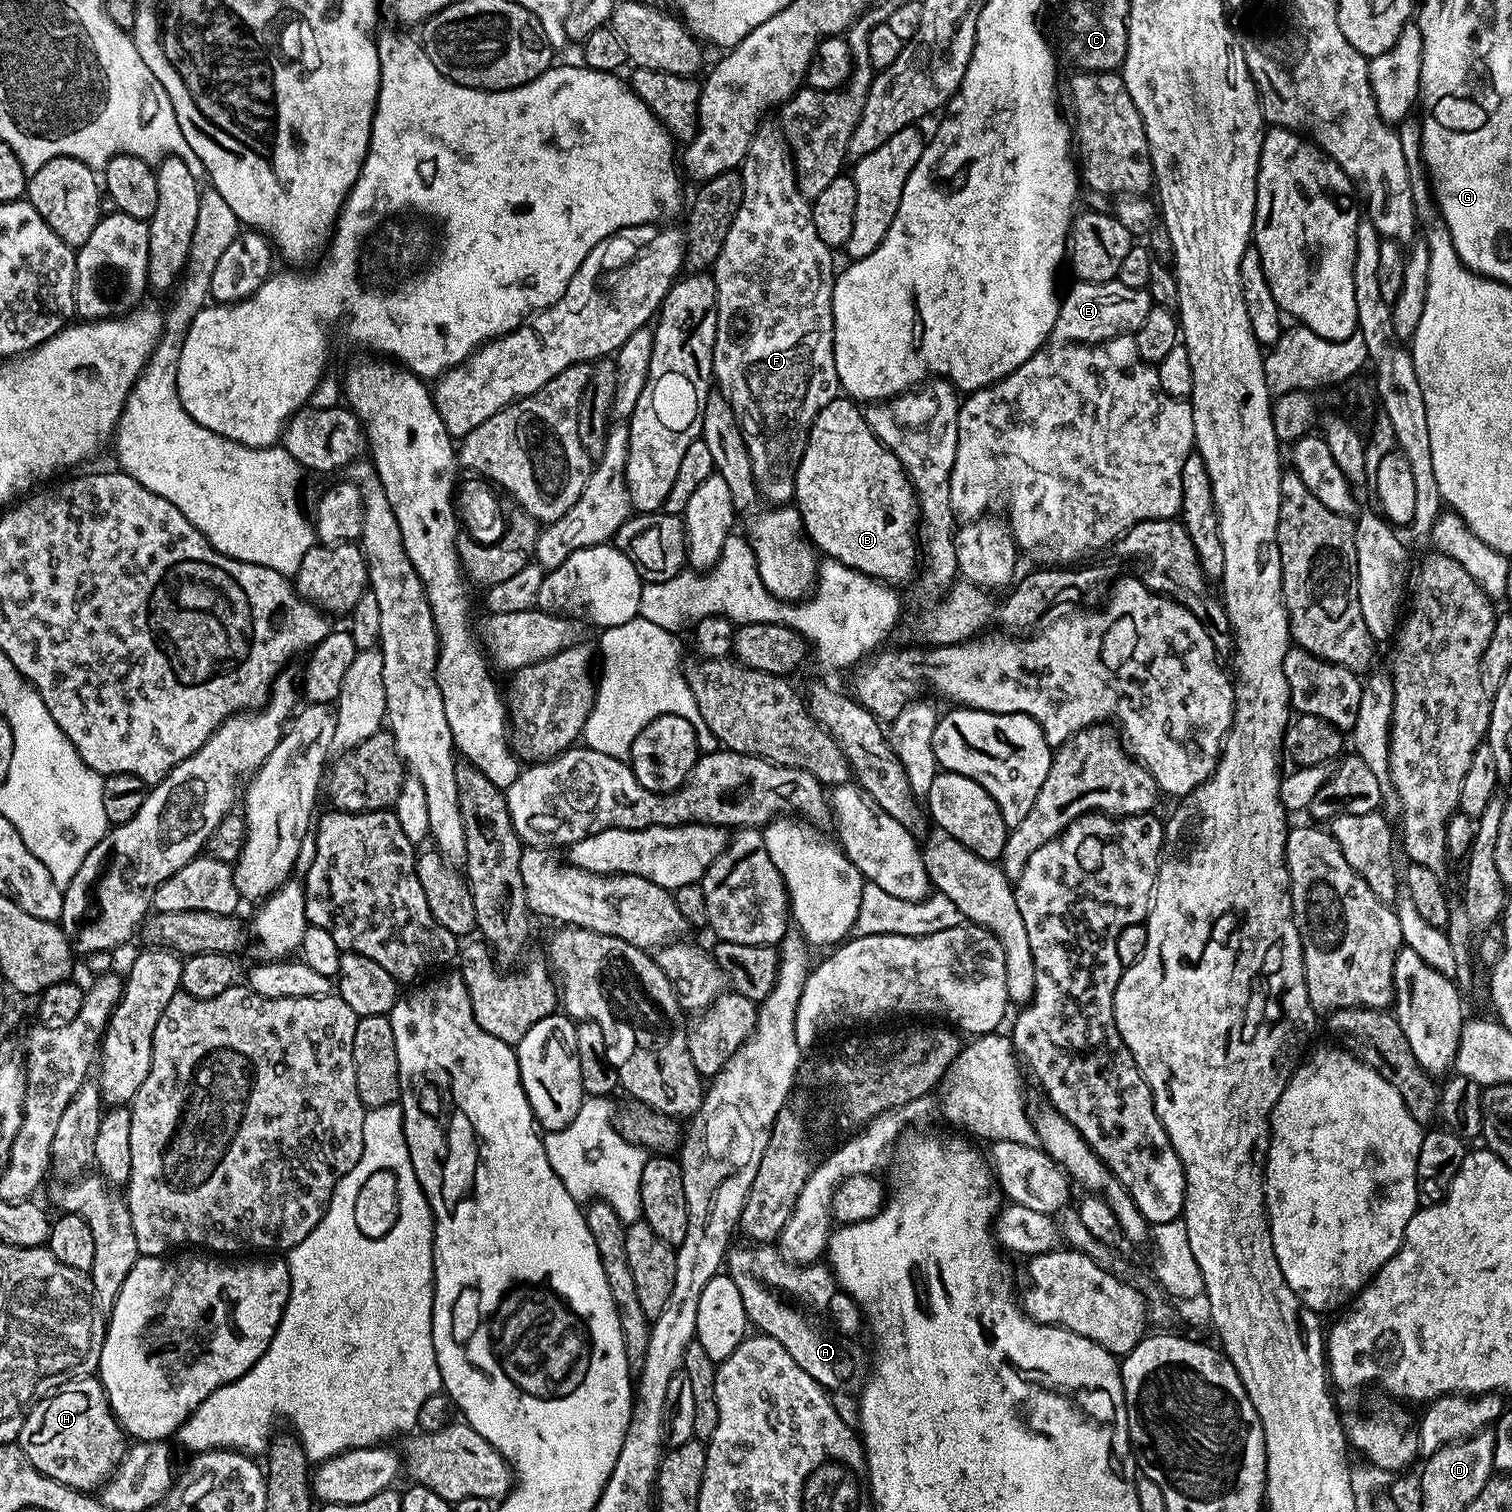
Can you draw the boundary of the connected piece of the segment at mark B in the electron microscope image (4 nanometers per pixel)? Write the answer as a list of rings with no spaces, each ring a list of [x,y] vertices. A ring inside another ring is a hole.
[[[837,398],[814,418],[812,429],[808,432],[806,450],[796,468],[794,500],[800,509],[808,539],[825,557],[873,576],[875,580],[883,580],[889,586],[901,586],[918,572],[916,492],[891,448],[872,433],[867,415],[855,407],[859,408],[851,399]]]

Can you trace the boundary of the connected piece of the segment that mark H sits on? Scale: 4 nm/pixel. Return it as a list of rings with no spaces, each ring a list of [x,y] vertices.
[[[95,1375],[67,1380],[55,1392],[37,1399],[28,1411],[18,1447],[38,1471],[71,1488],[96,1490],[116,1471],[126,1451],[126,1433],[112,1413],[108,1396]]]

